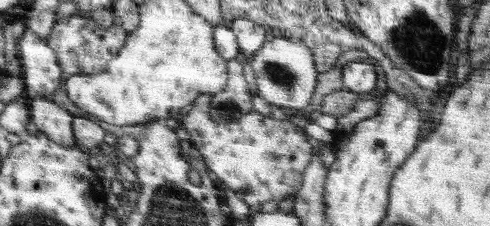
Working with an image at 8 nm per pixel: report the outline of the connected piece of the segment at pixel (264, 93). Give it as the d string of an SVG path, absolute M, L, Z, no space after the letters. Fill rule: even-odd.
M284 36L275 37L271 41L266 40L265 44L249 58L259 88L257 92L259 97L286 110L300 112L309 110L317 87L319 70L312 50L305 46L305 43L293 42Z

